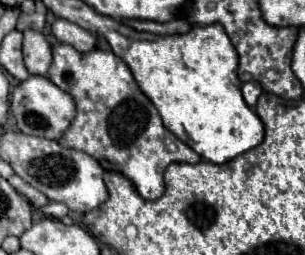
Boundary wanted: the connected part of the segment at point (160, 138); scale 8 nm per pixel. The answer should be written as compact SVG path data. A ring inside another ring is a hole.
M56 44L46 78L74 96L76 102L76 118L60 144L90 154L104 170L124 174L142 198L158 200L164 196L164 172L170 164L192 164L192 148L164 128L158 110L138 88L130 68L112 52L90 50L82 54L68 44ZM168 142L174 144L172 150Z

